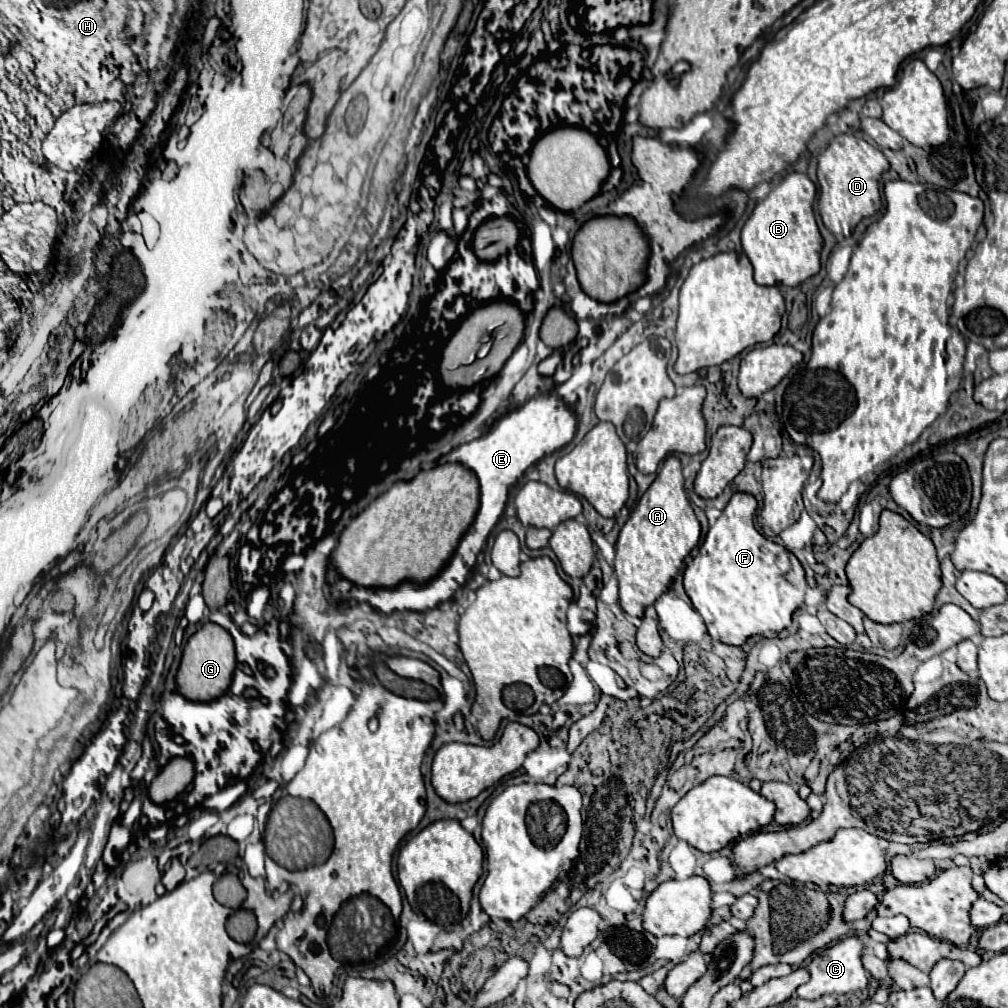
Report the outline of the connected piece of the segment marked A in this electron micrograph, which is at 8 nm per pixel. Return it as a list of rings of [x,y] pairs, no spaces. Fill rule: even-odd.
[[[669,456],[619,532],[613,568],[617,572],[619,604],[630,616],[642,618],[645,609],[669,590],[685,556],[699,542],[701,526],[687,500],[683,482],[679,458]]]

